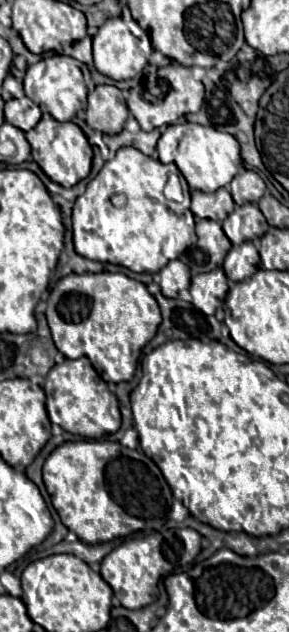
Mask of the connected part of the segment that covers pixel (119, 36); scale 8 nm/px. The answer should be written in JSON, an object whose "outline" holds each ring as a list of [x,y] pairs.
{"outline":[[[109,18],[93,36],[93,58],[95,68],[113,80],[129,80],[147,65],[135,36],[121,18]]]}

